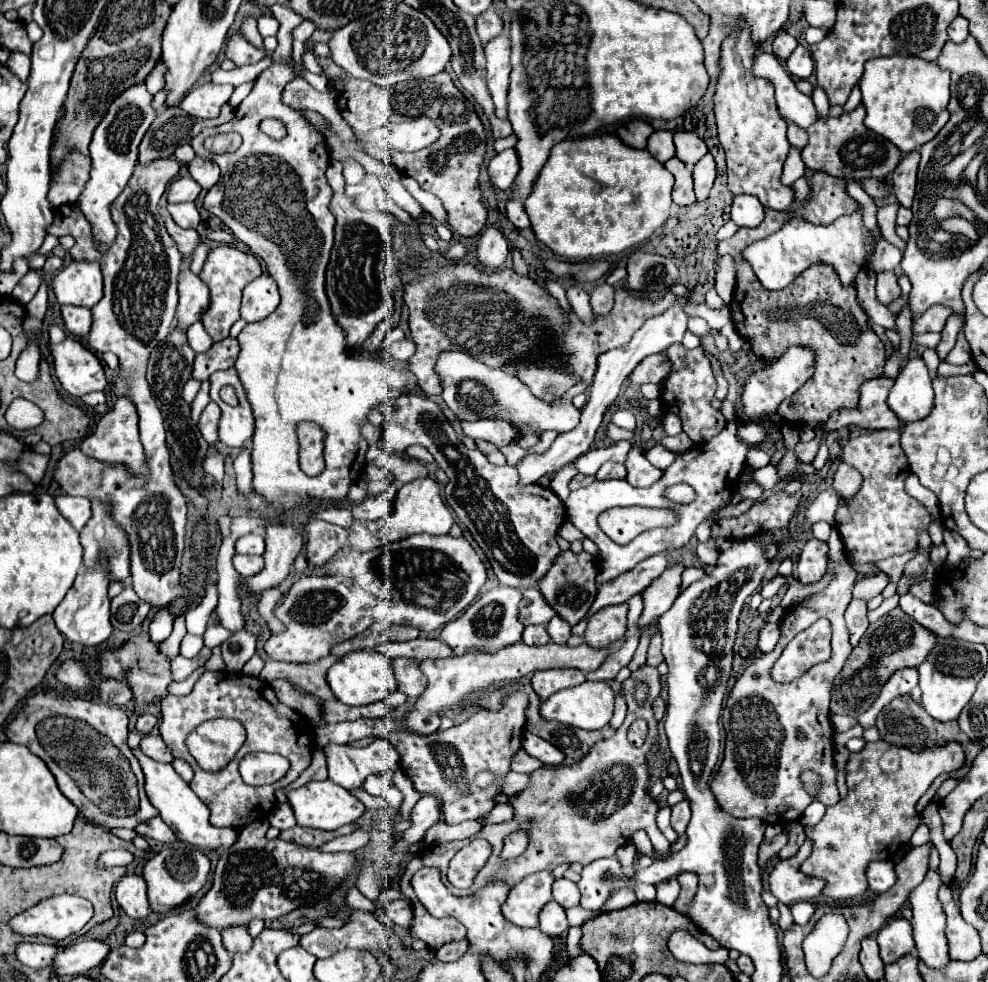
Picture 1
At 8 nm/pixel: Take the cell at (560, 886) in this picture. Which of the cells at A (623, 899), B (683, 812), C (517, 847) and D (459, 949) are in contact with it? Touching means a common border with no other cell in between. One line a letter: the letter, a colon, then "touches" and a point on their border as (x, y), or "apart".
A: apart
B: apart
C: apart
D: apart

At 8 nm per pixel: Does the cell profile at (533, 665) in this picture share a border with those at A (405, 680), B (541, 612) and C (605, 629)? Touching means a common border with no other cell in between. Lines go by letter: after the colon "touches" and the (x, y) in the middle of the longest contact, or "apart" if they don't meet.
A: touches (425, 676)
B: apart
C: touches (602, 648)

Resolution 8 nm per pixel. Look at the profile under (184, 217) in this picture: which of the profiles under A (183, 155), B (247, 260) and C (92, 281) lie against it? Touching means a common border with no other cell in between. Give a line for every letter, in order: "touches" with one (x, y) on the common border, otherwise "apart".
A: apart
B: apart
C: apart

